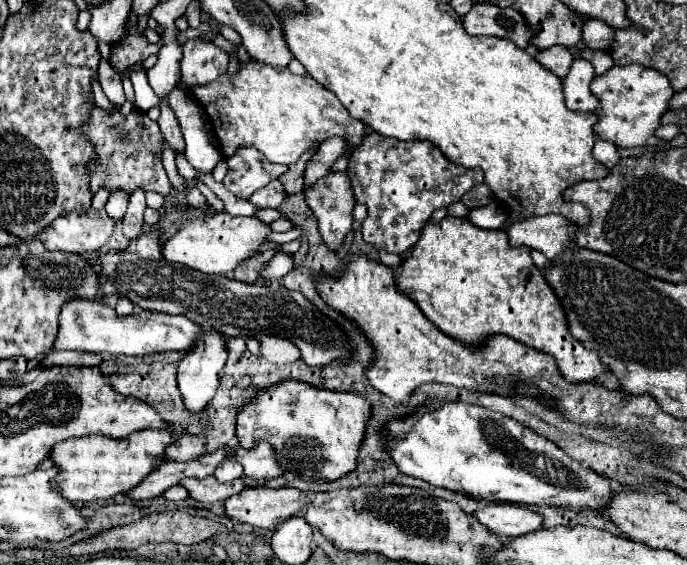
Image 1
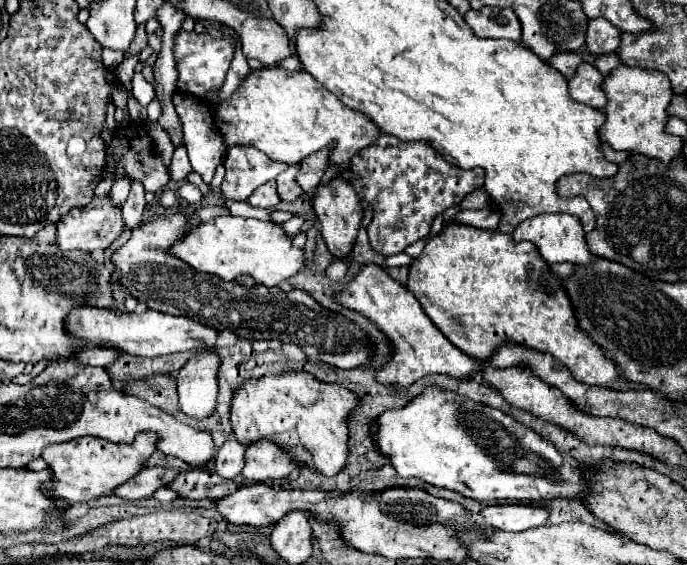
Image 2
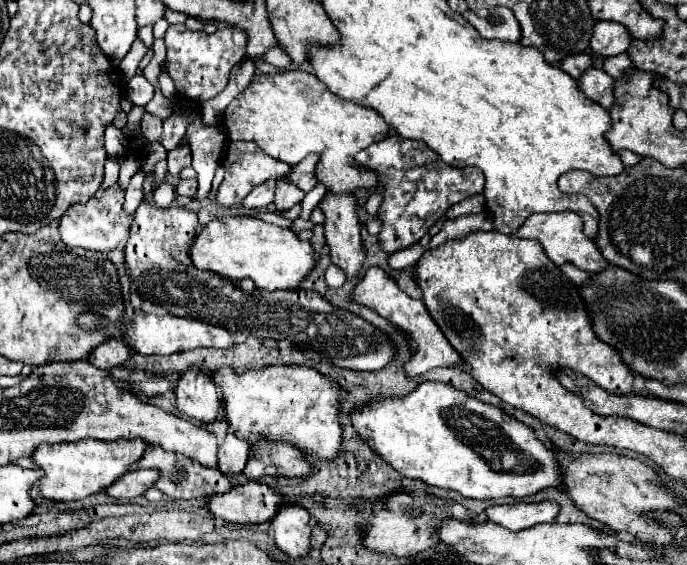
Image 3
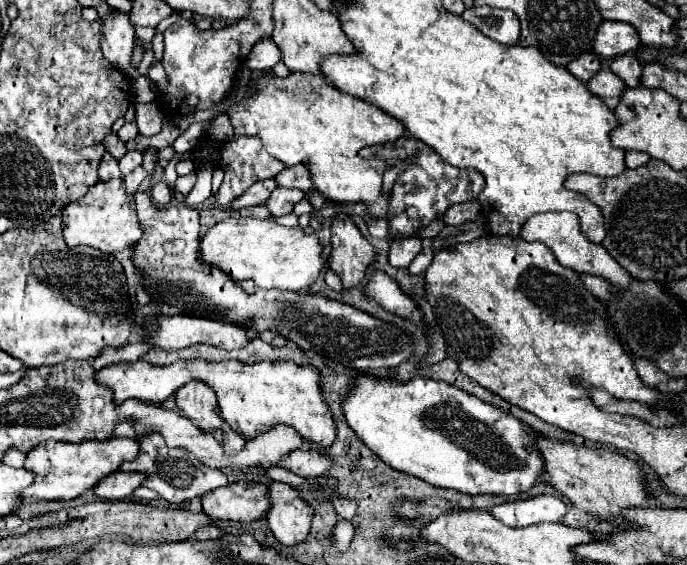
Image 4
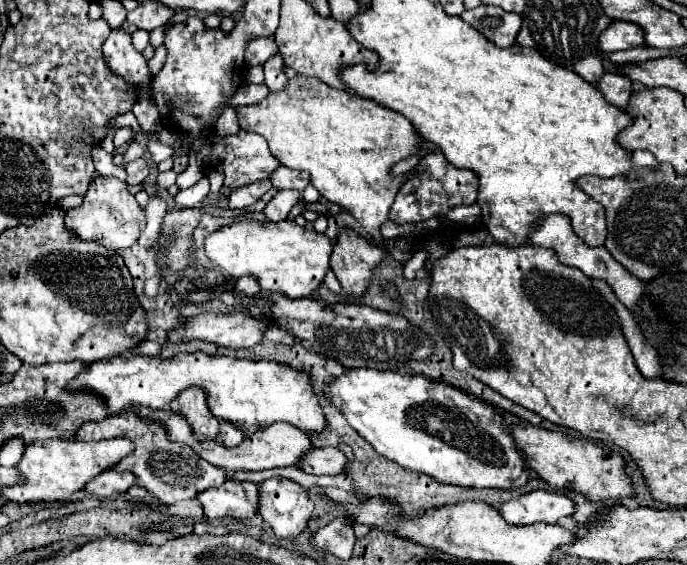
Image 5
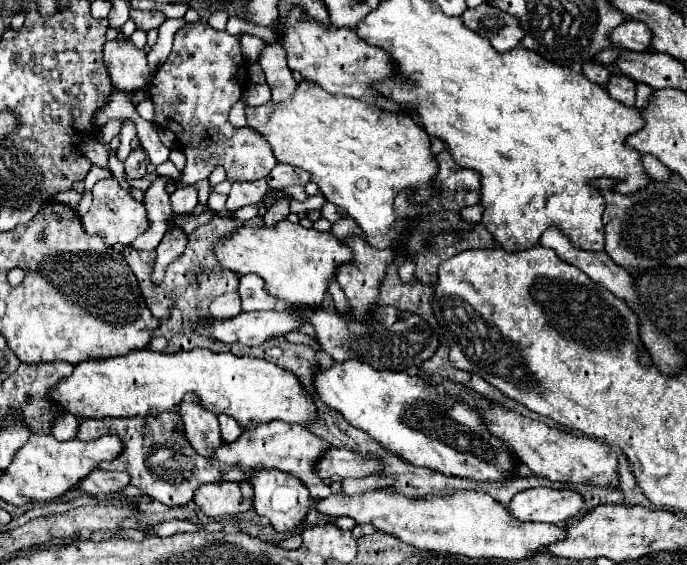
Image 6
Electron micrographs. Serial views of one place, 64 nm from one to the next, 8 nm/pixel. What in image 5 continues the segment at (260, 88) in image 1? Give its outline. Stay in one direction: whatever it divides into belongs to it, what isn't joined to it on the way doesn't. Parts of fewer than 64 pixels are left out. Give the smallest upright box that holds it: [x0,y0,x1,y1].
[238,74,422,240]

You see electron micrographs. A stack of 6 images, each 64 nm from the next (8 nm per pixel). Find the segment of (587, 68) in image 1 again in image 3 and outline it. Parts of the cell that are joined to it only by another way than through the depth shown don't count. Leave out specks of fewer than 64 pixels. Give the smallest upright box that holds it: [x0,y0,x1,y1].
[576,68,614,110]

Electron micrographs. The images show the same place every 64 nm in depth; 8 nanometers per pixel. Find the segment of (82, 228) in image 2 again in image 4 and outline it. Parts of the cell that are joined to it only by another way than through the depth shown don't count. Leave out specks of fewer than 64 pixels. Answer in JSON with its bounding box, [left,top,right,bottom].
[62,178,142,254]

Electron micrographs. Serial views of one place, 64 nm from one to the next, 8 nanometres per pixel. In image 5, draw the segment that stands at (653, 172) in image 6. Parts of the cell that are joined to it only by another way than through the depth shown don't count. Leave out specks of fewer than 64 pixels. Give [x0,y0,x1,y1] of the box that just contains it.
[632,152,658,168]

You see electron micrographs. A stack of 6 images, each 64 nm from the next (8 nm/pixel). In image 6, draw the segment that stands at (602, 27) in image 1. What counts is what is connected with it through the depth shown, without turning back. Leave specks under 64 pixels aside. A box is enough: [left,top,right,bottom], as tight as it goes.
[608,20,650,52]

